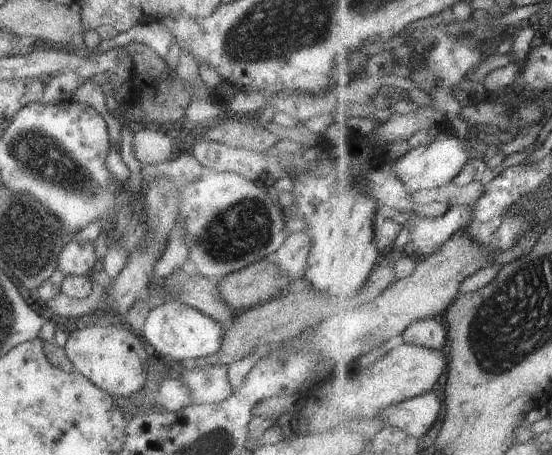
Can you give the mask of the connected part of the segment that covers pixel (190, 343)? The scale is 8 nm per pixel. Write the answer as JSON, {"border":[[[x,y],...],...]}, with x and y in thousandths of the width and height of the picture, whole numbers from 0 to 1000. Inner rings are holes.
{"border":[[[303,657],[268,684],[250,736],[277,763],[283,780],[324,804],[351,798],[361,785],[391,776],[400,763],[406,723],[366,684],[342,675],[328,662]]]}

